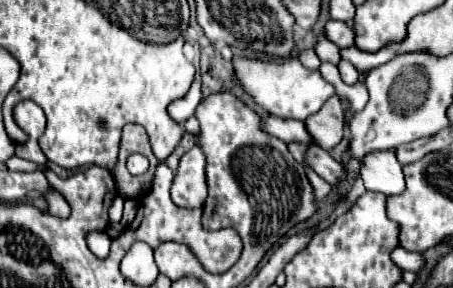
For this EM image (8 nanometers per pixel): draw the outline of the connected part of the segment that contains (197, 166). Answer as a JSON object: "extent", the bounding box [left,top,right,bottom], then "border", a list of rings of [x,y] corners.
{"extent":[171,147,207,209],"border":[[[193,147],[185,157],[181,157],[179,169],[171,185],[171,201],[185,209],[203,207],[207,197],[207,177],[205,177],[205,155],[199,147]]]}

